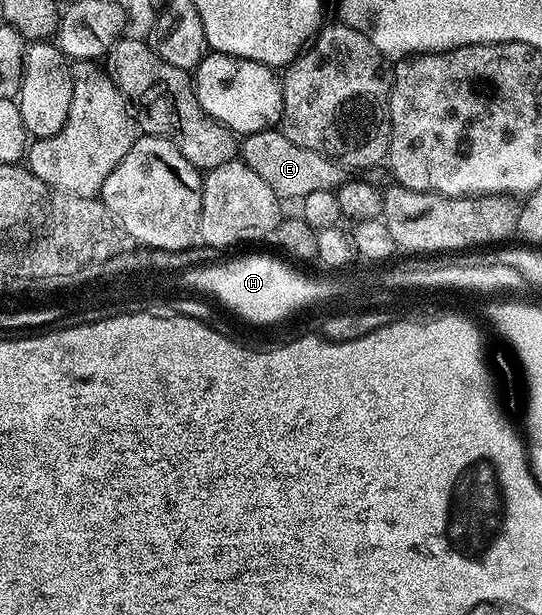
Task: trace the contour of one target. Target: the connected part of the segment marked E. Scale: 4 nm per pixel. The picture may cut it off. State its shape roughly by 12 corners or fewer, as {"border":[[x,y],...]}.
{"border":[[281,130],[251,132],[240,159],[283,201],[344,183],[341,164]]}

